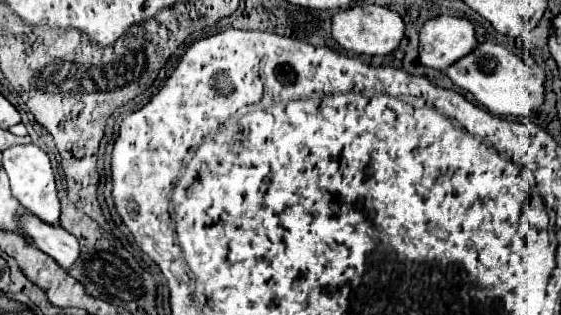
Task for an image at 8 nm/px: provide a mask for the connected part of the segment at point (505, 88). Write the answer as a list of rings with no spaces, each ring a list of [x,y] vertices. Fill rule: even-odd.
[[[488,41],[476,45],[470,55],[464,55],[456,63],[452,63],[446,69],[446,75],[452,79],[454,85],[470,91],[474,99],[494,115],[524,117],[530,115],[530,111],[534,111],[536,107],[540,107],[544,101],[544,69],[536,63],[526,65],[520,57],[504,49],[502,45],[494,45]]]

